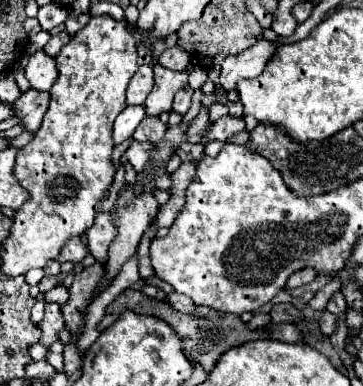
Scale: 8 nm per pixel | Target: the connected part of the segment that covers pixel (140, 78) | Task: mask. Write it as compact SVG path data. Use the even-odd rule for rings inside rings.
M141 66L137 74L131 78L127 86L127 104L143 104L147 94L153 88L153 68L151 66Z

